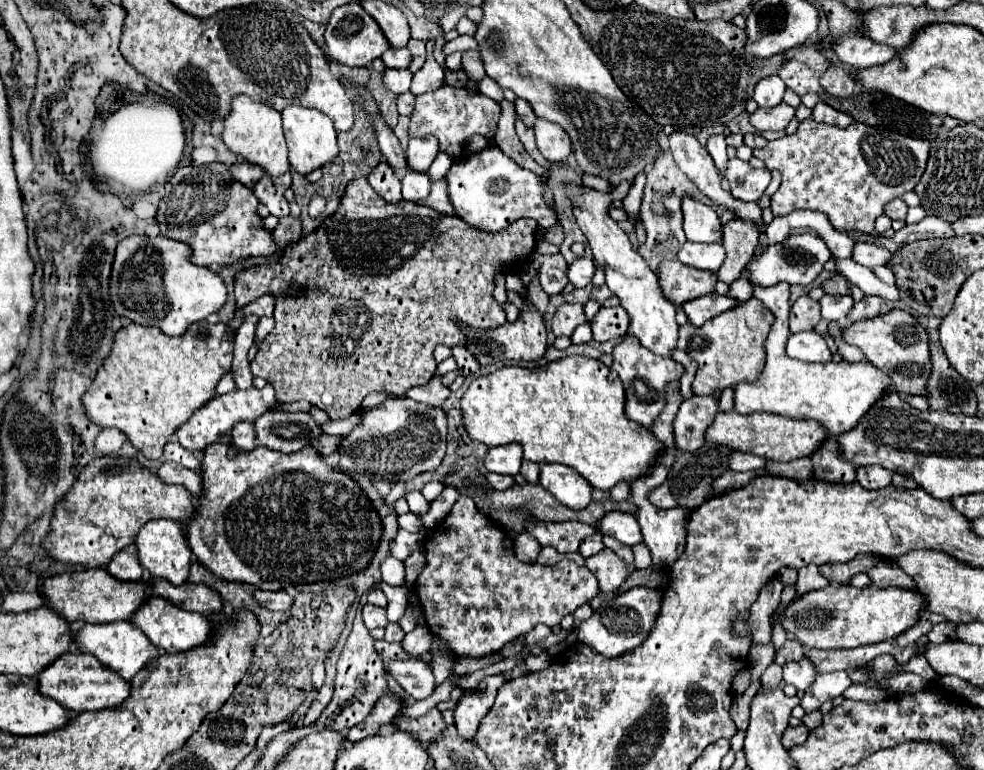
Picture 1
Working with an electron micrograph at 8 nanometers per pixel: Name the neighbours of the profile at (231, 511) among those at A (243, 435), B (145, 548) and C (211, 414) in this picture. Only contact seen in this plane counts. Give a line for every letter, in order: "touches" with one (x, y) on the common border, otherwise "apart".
A: touches (242, 448)
B: touches (187, 540)
C: touches (217, 442)

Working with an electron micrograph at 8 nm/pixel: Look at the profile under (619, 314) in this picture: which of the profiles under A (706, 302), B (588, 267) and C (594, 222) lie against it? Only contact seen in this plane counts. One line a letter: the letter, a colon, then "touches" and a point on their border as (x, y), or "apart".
A: apart
B: apart
C: touches (628, 316)

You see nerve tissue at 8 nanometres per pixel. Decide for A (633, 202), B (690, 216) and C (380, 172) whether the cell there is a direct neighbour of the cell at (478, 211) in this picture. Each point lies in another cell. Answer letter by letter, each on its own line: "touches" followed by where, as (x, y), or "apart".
A: apart
B: apart
C: apart

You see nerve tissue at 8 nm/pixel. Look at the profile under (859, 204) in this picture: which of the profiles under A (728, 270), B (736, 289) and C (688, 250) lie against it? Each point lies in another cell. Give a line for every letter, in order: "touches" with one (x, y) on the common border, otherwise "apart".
A: apart
B: apart
C: apart

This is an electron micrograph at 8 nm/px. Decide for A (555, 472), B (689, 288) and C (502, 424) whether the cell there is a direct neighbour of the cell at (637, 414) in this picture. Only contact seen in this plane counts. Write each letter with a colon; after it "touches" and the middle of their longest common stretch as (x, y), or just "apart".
A: apart
B: apart
C: touches (625, 400)

